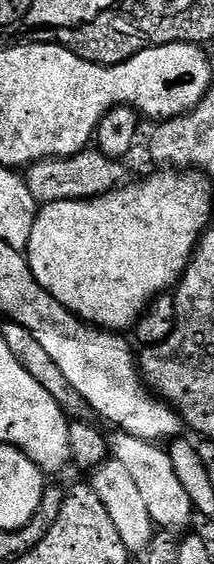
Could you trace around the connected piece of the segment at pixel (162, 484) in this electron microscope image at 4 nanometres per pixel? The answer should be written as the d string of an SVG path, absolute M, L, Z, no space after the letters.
M122 431L112 432L109 442L110 456L129 467L129 472L132 473L156 526L163 531L180 531L179 529L183 528L186 530L186 525L190 523L191 517L193 518L193 506L189 499L189 491L181 487L181 479L173 469L170 452L154 441L146 441Z

